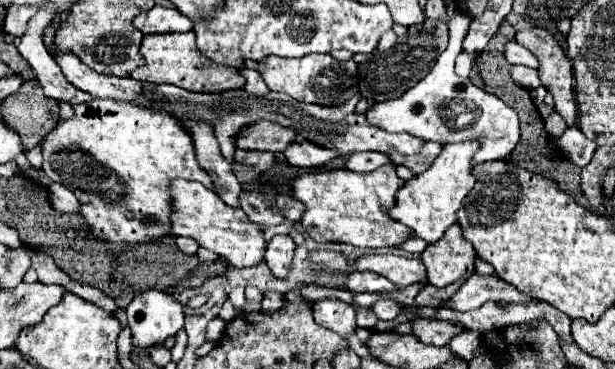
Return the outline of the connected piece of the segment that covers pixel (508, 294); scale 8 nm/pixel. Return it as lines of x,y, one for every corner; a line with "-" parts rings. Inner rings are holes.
473,274
447,302
445,308
455,312
469,312
483,306
487,300
515,300
515,302
531,302
533,298
521,296
515,288
509,288
499,276
481,276

